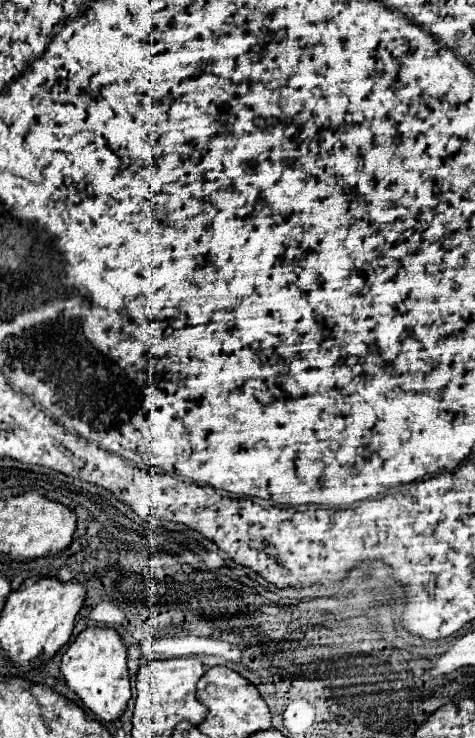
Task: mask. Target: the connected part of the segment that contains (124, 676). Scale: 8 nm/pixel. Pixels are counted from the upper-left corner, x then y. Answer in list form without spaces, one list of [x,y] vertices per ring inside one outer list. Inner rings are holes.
[[[88,627],[62,655],[60,673],[66,685],[80,697],[80,701],[100,719],[116,721],[130,701],[130,679],[126,669],[126,647],[114,629]]]

